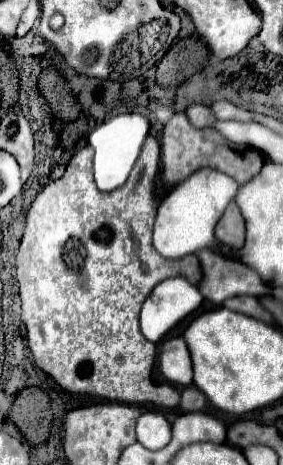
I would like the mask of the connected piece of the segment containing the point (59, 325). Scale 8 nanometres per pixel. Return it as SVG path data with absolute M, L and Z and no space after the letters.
M93 147L79 149L61 179L51 181L31 203L25 213L25 231L17 251L17 281L21 295L21 321L27 327L27 343L35 365L51 375L65 391L91 395L107 401L147 405L155 409L177 409L179 391L173 385L159 385L151 379L157 347L139 331L139 311L151 289L167 277L185 275L195 285L201 279L199 261L195 257L195 275L189 275L179 261L163 259L153 243L153 207L141 195L117 195L117 189L103 193L93 181Z

